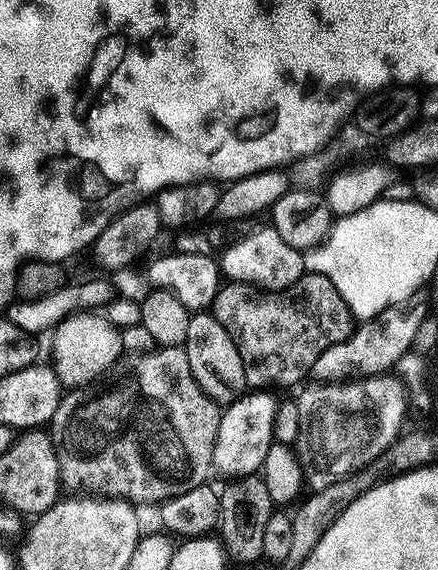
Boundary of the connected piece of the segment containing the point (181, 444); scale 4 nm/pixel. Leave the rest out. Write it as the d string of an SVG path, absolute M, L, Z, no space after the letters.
M163 345L146 353L122 355L93 383L63 392L62 402L48 423L48 432L58 452L62 483L67 490L154 507L211 480L221 418L218 402L203 391L192 375L185 348Z

